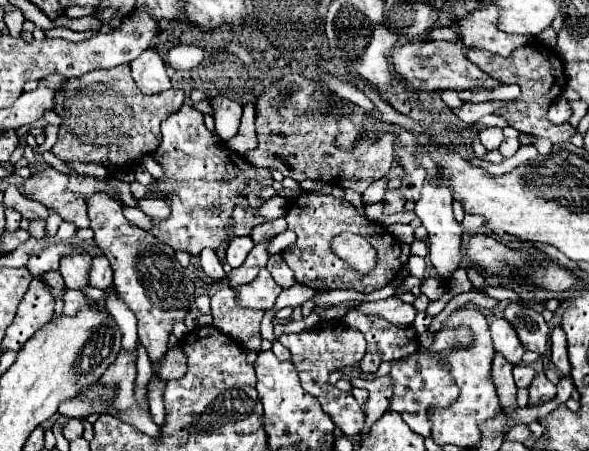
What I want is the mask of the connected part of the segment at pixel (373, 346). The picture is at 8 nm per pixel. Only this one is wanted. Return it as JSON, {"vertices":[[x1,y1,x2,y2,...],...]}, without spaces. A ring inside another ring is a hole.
{"vertices":[[349,310,343,322,357,328,367,340,367,352,359,362,365,374,377,372,379,364,385,360,397,360,419,348,419,336,413,326,393,326,379,316,369,316,359,310]]}

